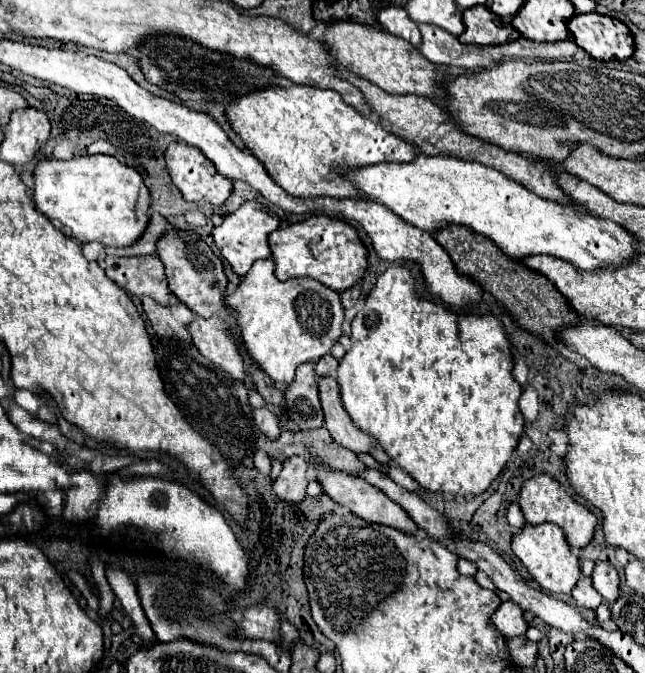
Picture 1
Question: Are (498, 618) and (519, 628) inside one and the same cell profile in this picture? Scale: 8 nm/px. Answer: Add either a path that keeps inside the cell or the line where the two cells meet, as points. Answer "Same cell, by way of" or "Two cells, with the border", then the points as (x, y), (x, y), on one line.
Same cell, by way of (511, 622)

